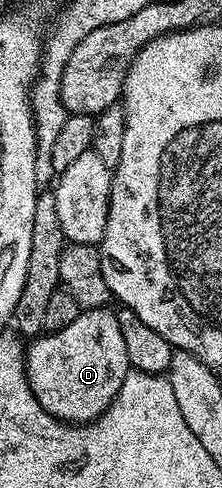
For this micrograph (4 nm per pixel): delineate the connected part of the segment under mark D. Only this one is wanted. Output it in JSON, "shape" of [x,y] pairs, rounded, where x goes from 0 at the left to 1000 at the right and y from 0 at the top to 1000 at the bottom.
{"shape":[[[495,629],[356,639],[306,670],[149,693],[113,709],[108,725],[117,781],[144,809],[261,863],[428,863],[495,832],[500,818],[541,801],[541,785],[590,762],[532,643]]]}

